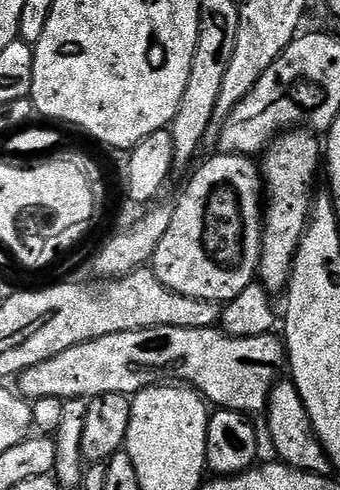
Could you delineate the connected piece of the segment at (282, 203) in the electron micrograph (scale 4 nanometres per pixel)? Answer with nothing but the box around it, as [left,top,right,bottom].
[257,129,320,293]

